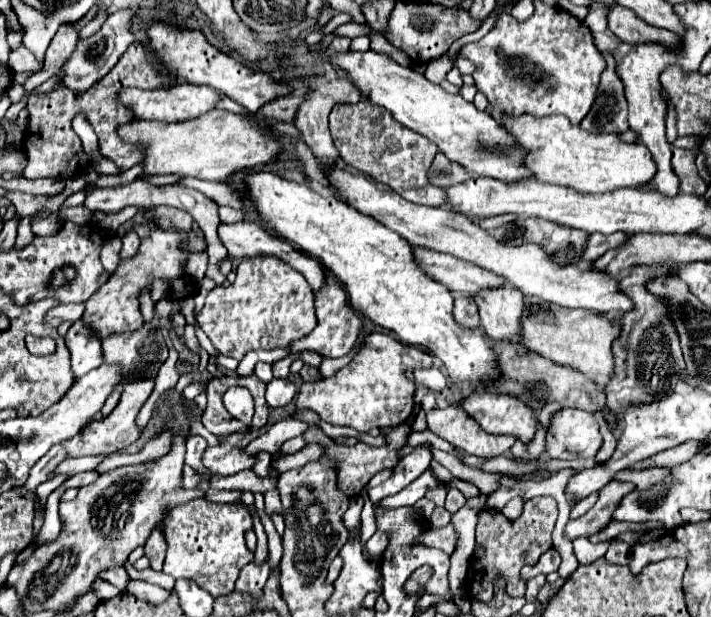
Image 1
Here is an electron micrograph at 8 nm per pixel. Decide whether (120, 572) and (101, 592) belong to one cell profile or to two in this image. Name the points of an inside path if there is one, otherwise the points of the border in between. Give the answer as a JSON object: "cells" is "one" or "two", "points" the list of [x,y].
{"cells":"two","points":[[98,578],[106,580],[108,583],[111,583],[112,585],[118,587],[118,589],[120,589],[120,591],[122,592]]}

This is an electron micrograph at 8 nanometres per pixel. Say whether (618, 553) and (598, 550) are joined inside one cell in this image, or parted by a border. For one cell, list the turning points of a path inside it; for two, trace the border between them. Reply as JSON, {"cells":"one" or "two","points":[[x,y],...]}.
{"cells":"two","points":[[605,558],[605,554],[608,552],[610,545],[613,542],[616,542],[617,540]]}

